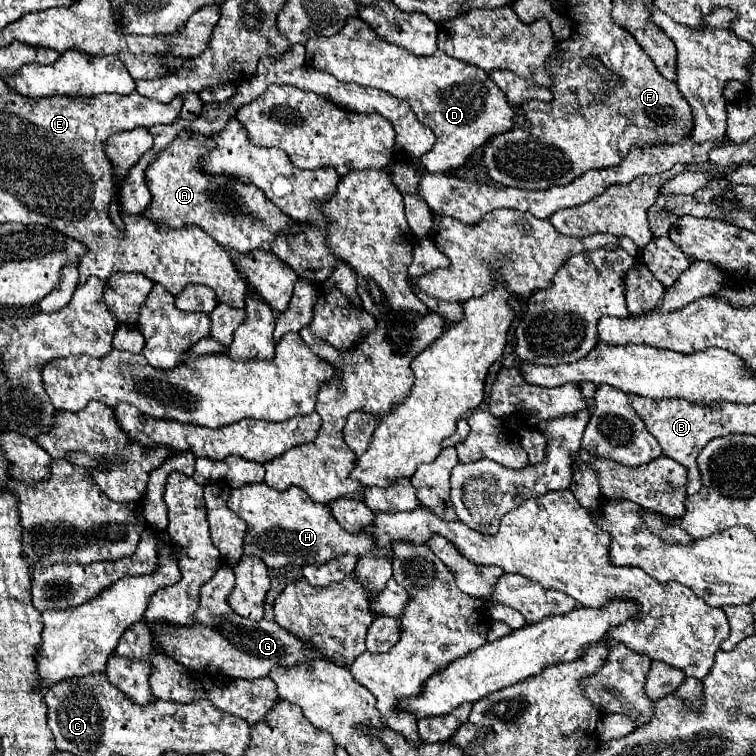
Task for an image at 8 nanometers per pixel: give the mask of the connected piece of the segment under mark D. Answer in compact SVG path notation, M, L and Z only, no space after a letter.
M350 17L346 21L346 25L332 37L320 35L320 37L308 39L306 65L320 69L320 71L328 71L344 83L358 83L364 87L374 87L374 89L390 93L392 97L406 101L412 107L416 119L422 125L430 127L432 133L436 135L436 145L428 153L424 153L424 157L420 157L420 163L430 173L438 173L438 171L446 173L450 169L460 169L466 163L466 159L482 143L486 143L494 133L512 129L512 125L514 125L516 109L508 103L506 95L490 79L488 73L484 73L482 69L476 69L474 65L468 65L464 61L456 61L454 57L448 57L444 51L436 51L434 55L428 55L428 57L416 57L410 51L406 51L404 47L392 45L386 39L378 37L374 33L374 29L368 23L364 23L360 17Z

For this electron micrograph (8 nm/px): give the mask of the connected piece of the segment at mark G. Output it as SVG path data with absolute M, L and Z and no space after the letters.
M220 565L216 575L200 589L200 605L192 627L154 627L168 657L182 663L190 671L228 679L258 679L266 677L272 667L294 667L314 659L326 659L320 649L308 641L300 641L276 621L250 621L236 615L226 601L234 583L236 579L232 567Z

